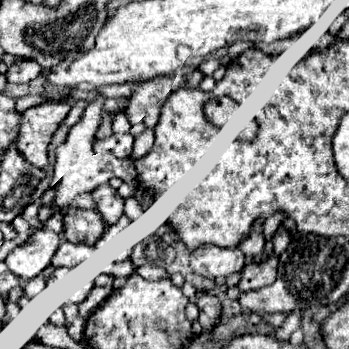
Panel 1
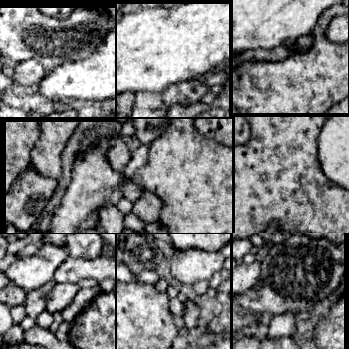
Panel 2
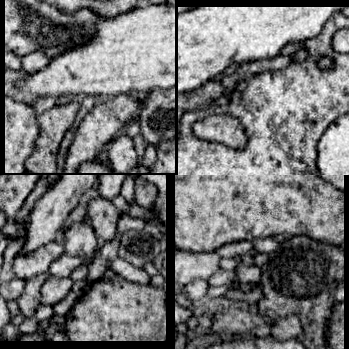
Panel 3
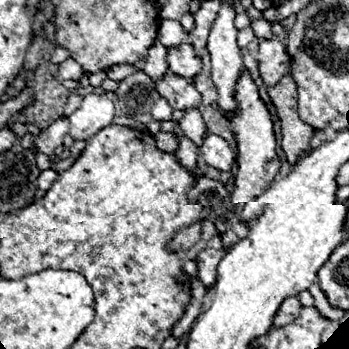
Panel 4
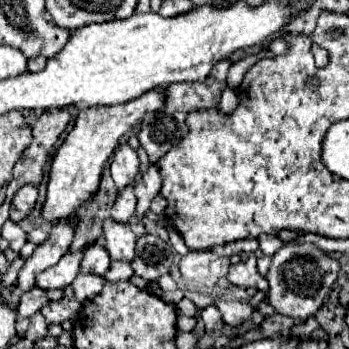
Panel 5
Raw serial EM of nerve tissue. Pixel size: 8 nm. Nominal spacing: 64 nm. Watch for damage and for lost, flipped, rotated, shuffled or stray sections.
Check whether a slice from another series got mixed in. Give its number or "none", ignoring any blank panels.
none

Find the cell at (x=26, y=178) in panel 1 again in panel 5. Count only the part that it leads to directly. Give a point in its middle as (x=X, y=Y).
(x=26, y=199)

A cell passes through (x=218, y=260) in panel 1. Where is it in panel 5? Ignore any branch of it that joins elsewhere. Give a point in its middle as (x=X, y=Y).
(x=201, y=270)

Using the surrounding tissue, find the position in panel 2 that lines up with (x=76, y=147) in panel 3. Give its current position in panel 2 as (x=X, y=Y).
(x=77, y=154)

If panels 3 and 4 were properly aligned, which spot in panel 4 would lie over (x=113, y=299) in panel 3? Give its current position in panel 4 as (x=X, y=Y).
(x=127, y=38)

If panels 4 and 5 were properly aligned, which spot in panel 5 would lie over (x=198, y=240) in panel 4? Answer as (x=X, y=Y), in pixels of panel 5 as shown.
(x=202, y=113)

